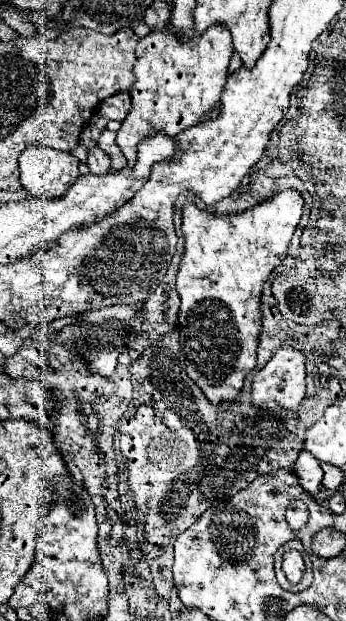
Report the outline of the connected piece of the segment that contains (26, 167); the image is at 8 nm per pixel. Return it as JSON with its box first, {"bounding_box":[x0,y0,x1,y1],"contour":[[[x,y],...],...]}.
{"bounding_box":[20,147,78,197],"contour":[[[26,147],[20,159],[20,183],[34,197],[60,197],[78,179],[78,159],[70,151]]]}

